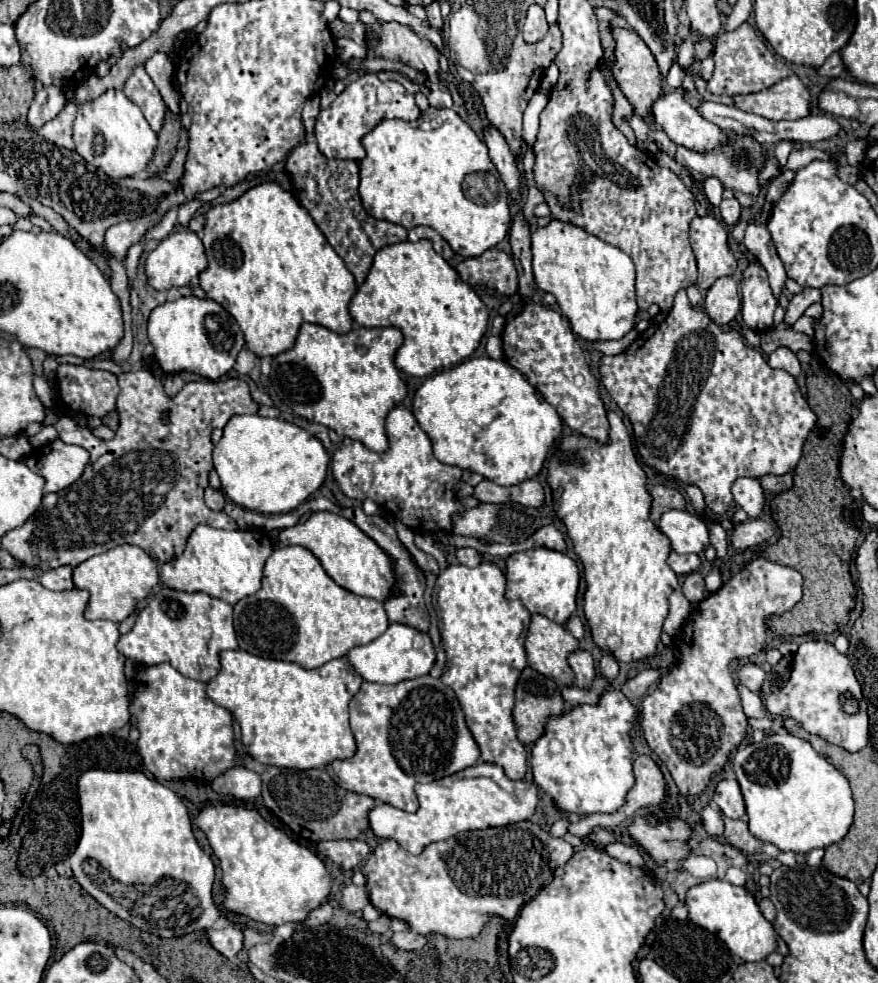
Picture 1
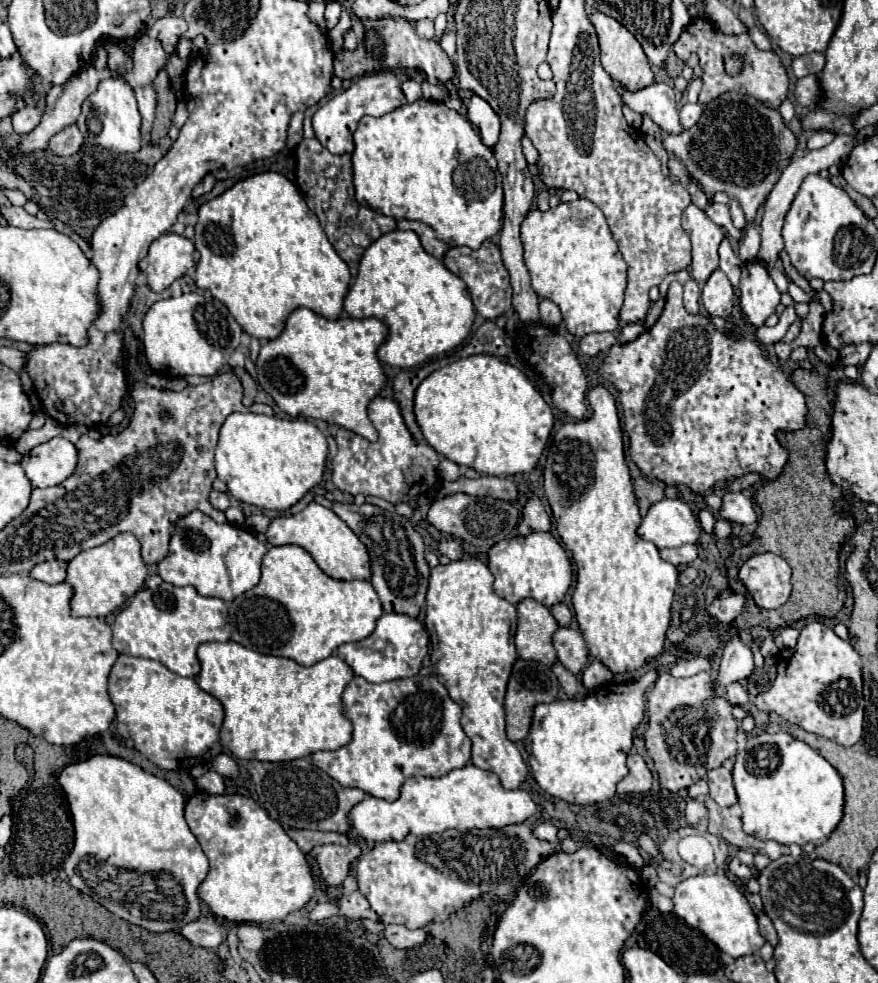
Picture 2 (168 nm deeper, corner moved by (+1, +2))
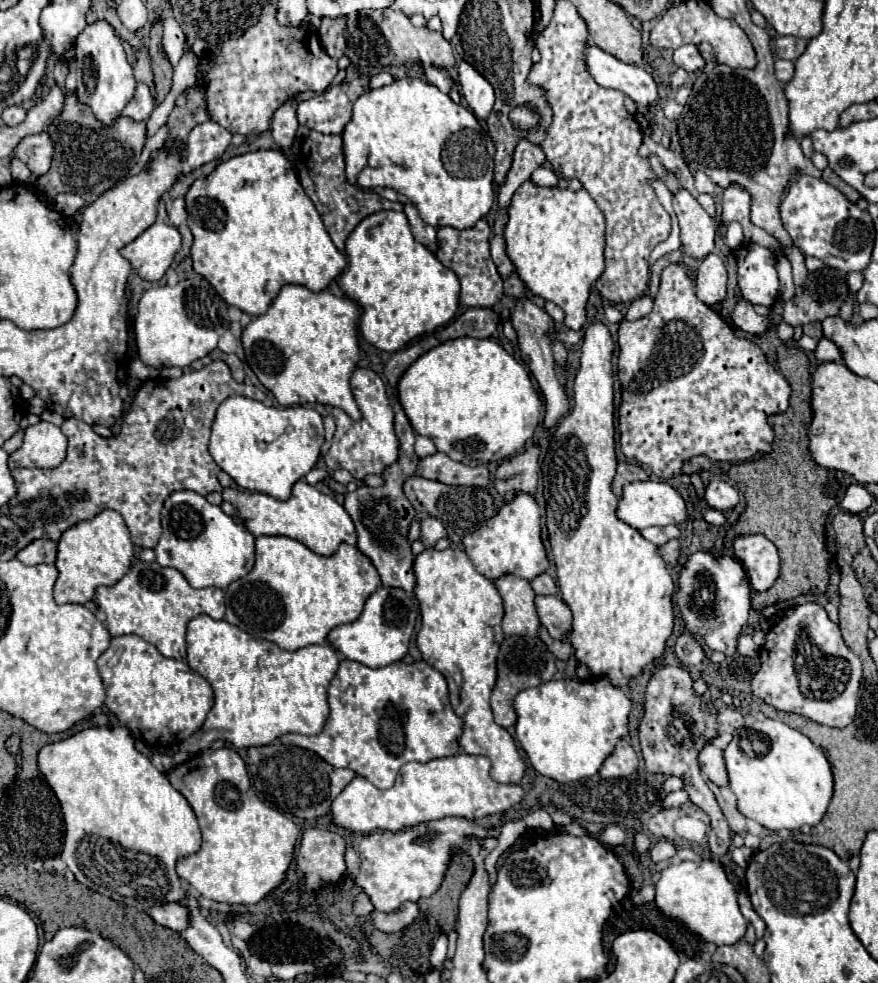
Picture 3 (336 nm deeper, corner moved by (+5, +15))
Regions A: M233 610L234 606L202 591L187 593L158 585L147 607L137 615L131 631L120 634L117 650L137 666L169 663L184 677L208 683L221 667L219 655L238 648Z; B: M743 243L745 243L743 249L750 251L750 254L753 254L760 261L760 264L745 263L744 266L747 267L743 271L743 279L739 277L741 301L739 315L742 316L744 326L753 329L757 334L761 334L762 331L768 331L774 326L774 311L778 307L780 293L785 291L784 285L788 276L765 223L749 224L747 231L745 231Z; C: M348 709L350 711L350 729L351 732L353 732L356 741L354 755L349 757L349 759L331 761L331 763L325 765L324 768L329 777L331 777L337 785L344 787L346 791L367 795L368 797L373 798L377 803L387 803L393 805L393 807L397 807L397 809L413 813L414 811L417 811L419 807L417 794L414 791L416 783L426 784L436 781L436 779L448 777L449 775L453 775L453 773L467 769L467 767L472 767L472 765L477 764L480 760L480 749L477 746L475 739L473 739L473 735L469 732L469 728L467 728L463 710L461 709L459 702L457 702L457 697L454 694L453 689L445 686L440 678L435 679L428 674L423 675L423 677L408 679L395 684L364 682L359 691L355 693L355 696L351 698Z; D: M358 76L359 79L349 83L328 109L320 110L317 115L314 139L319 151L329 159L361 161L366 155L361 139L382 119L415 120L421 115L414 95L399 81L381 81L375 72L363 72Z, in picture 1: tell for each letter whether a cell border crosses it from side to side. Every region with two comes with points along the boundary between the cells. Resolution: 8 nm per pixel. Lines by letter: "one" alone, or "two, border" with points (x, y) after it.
A: one
B: two, border (760, 263), (766, 272), (772, 293), (777, 298)
C: one
D: one

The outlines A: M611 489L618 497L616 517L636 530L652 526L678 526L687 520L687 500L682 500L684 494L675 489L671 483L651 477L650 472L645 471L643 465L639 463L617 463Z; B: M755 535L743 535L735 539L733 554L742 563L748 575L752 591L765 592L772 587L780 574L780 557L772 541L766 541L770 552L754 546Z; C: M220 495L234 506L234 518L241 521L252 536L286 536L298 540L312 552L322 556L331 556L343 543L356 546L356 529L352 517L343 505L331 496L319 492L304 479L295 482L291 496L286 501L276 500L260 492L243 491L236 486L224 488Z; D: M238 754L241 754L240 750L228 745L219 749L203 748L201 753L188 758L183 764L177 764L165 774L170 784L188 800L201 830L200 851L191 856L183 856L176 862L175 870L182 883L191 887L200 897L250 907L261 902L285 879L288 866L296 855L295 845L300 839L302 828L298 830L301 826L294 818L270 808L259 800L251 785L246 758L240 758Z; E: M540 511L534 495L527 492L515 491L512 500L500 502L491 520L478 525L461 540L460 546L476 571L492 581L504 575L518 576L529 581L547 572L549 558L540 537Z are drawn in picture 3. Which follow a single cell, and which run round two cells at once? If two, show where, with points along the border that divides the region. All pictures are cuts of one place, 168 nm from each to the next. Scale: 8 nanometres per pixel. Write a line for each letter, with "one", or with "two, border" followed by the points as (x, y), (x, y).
A: two, border (650, 477), (645, 480), (628, 482), (621, 489), (618, 497)
B: one
C: one
D: one
E: one

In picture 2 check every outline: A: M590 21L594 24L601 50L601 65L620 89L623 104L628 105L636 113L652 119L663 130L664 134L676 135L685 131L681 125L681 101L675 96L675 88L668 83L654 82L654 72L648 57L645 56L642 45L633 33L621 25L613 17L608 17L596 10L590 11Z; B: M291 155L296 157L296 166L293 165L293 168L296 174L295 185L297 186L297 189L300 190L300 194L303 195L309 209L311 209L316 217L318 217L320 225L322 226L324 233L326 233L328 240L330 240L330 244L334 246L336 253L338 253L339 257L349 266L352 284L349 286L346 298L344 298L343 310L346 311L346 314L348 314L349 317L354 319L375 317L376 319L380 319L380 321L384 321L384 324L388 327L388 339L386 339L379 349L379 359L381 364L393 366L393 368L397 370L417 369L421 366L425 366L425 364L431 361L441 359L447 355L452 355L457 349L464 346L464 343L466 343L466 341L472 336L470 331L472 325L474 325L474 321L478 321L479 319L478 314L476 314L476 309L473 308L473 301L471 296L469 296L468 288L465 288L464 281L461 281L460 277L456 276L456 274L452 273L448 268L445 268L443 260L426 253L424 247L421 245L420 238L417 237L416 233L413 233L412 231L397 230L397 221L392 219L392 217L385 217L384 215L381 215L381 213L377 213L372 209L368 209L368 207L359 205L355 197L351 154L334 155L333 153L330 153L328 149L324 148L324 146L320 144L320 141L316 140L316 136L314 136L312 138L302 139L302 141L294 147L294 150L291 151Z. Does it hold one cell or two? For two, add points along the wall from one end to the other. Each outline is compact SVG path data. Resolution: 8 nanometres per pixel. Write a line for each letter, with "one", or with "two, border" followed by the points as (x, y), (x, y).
A: two, border (655, 82), (634, 91), (621, 89)
B: two, border (396, 230), (382, 234), (363, 251), (358, 262), (357, 273), (352, 279)

